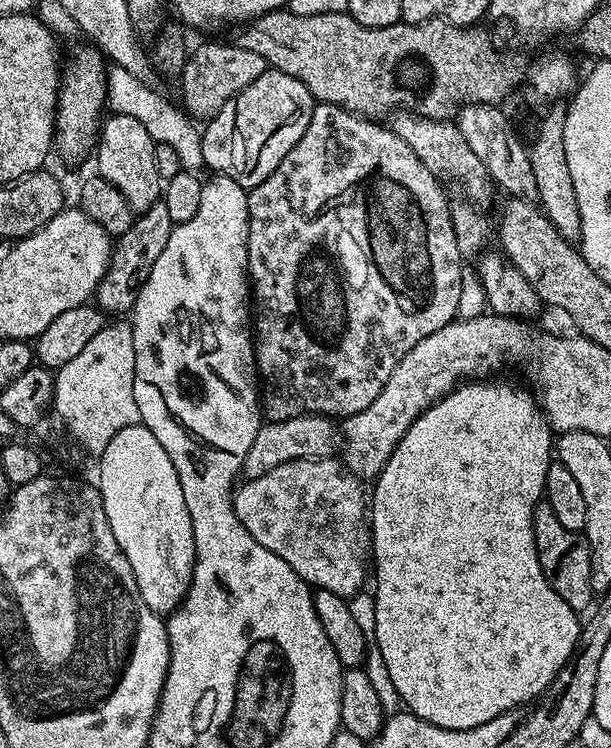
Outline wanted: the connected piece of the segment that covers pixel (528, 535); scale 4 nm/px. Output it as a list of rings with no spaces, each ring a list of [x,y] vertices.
[[[465,382],[445,394],[437,404],[431,404],[412,423],[410,430],[406,430],[402,442],[398,442],[394,454],[390,454],[386,466],[376,477],[376,489],[370,492],[370,560],[374,568],[376,564],[374,646],[382,650],[382,658],[390,670],[401,705],[418,718],[450,730],[482,726],[482,722],[490,722],[490,718],[498,714],[519,709],[519,704],[531,705],[543,696],[575,650],[582,623],[573,608],[565,608],[563,602],[556,599],[554,586],[550,586],[538,562],[532,529],[532,515],[544,494],[546,470],[554,462],[554,429],[544,417],[535,395],[528,394],[524,400],[520,388],[508,392],[504,384],[488,383],[492,382]]]

